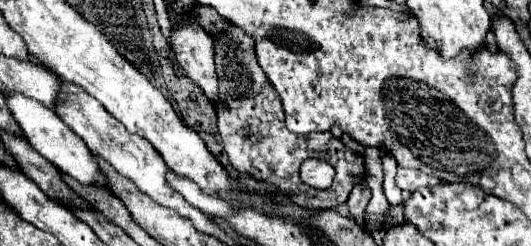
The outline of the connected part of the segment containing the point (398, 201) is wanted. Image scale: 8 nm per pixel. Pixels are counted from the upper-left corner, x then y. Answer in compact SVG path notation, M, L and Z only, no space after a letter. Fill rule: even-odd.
M382 151L382 167L383 167L383 191L384 195L386 195L386 199L388 199L388 203L390 205L402 205L402 191L396 187L396 183L394 183L394 175L397 172L397 163L392 155L384 156L384 153L388 153L388 151ZM393 161L393 168L390 168Z

